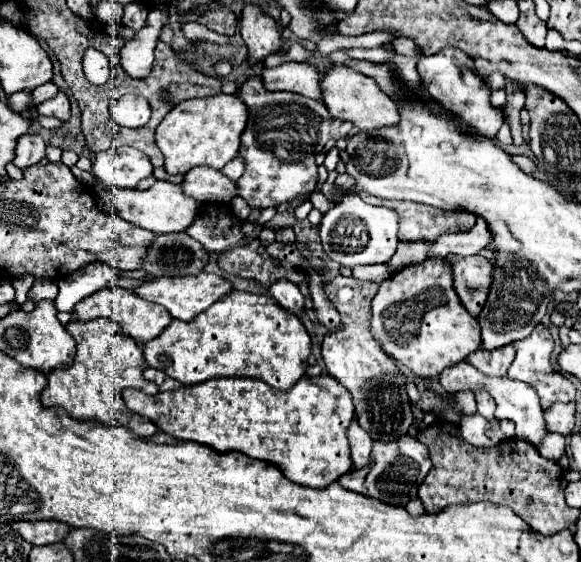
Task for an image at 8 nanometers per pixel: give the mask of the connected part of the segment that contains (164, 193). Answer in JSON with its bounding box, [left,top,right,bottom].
[94,182,198,234]

